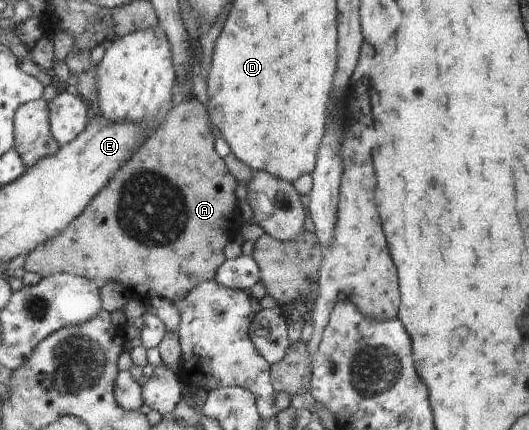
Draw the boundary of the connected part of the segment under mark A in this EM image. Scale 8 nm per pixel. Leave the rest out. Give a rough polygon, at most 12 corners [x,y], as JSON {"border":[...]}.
{"border":[[176,104],[27,268],[173,303],[242,228],[208,105]]}

